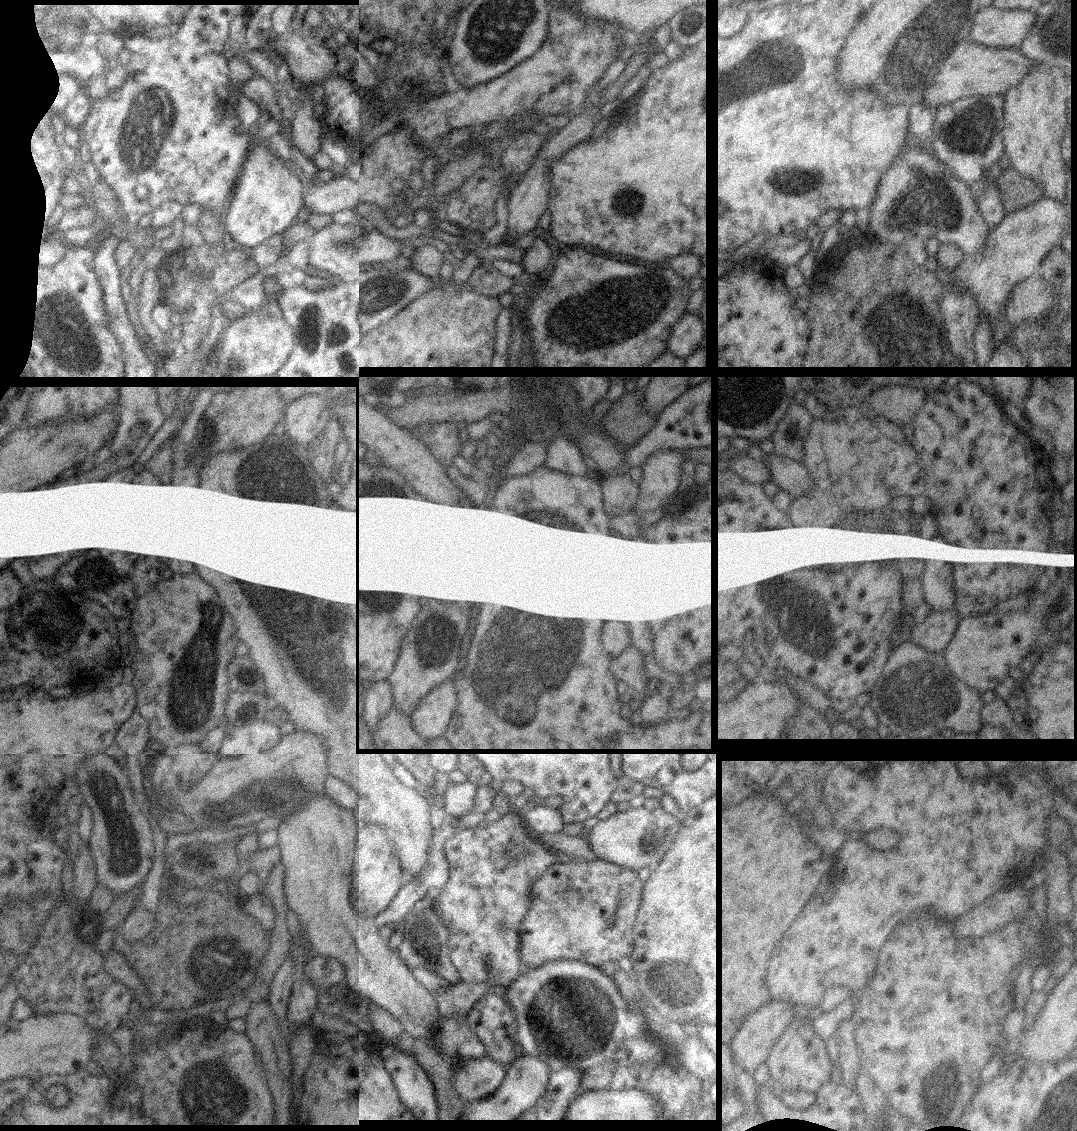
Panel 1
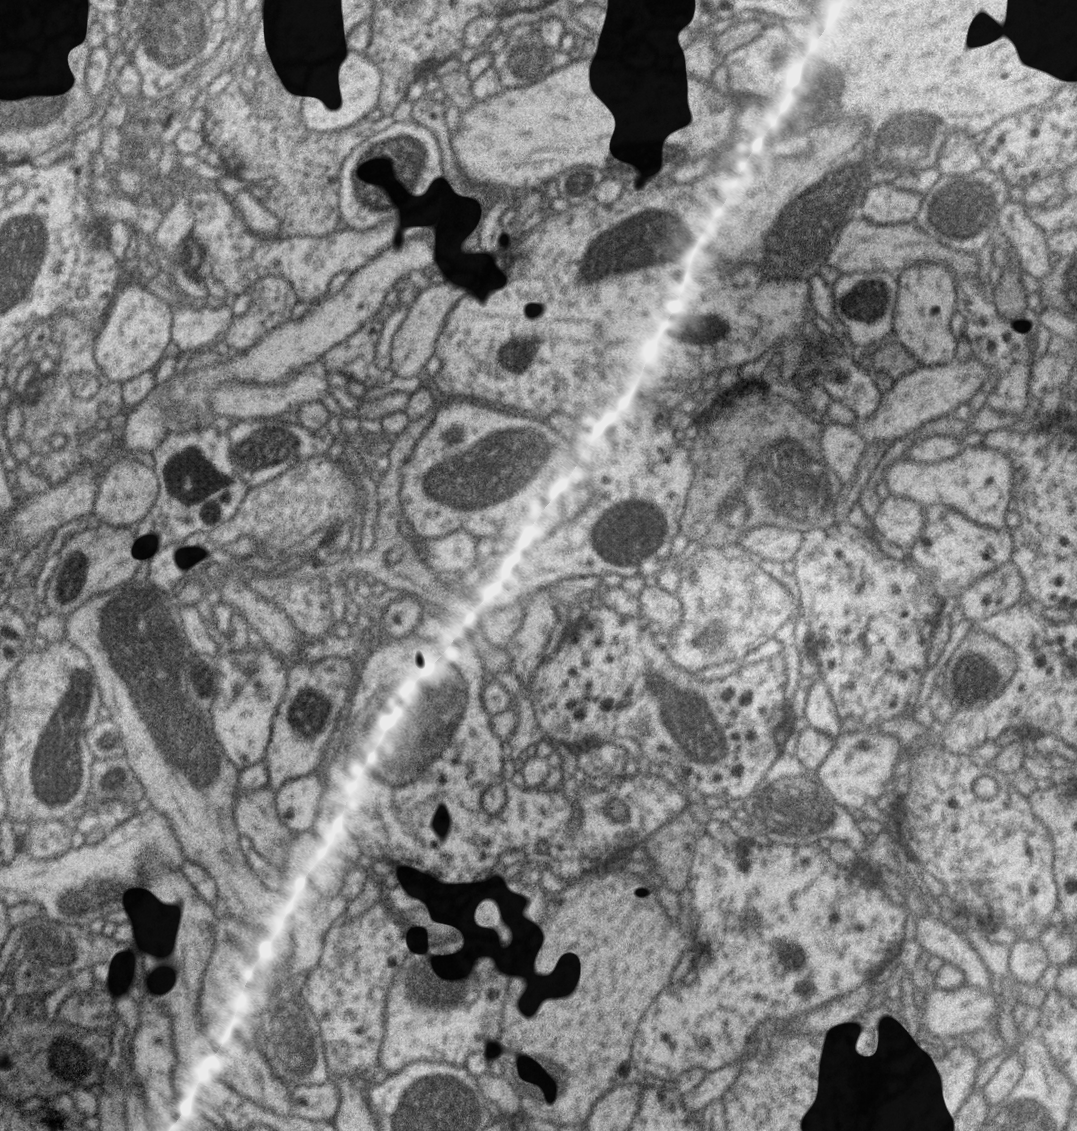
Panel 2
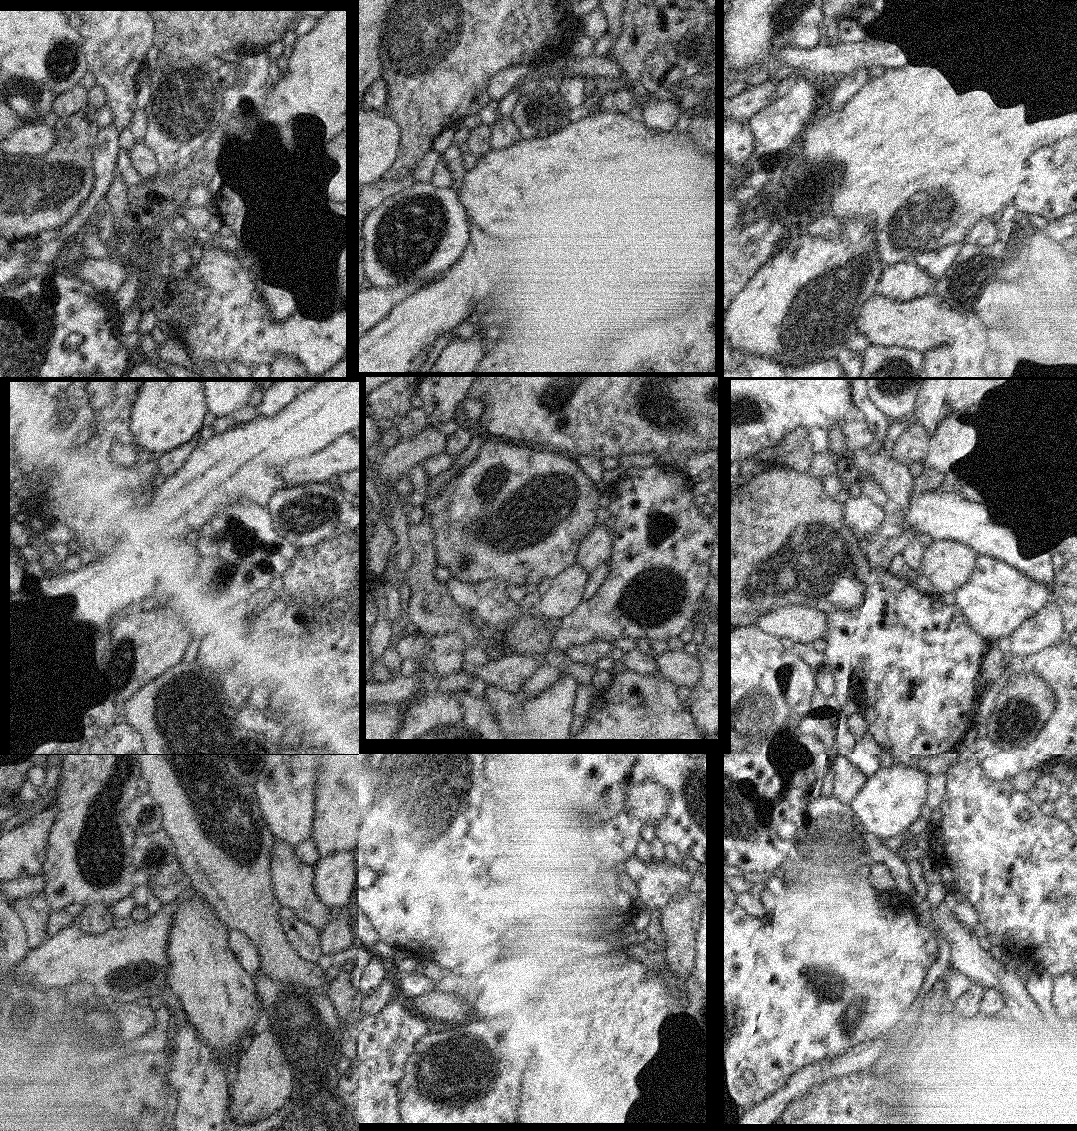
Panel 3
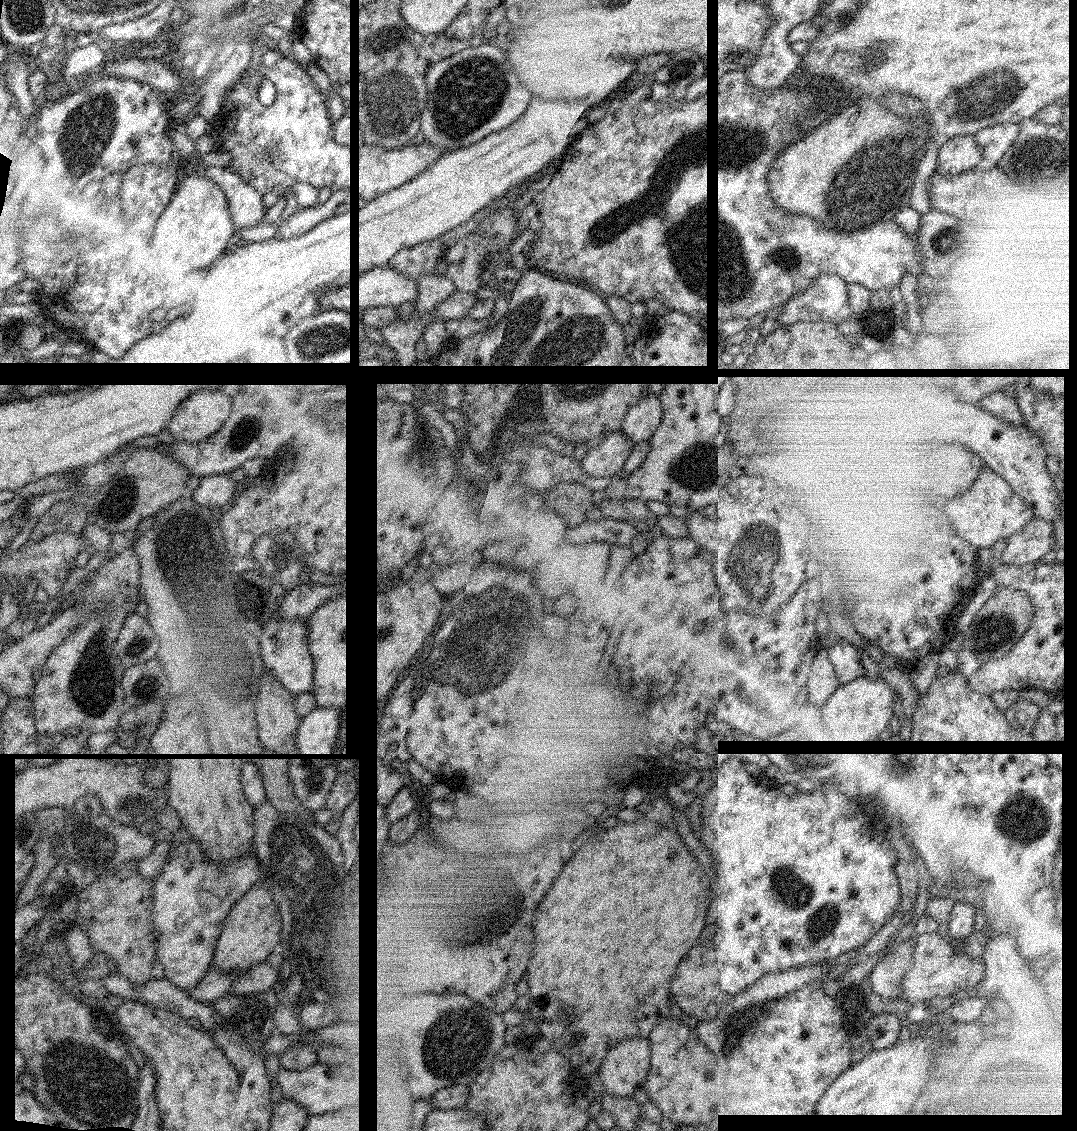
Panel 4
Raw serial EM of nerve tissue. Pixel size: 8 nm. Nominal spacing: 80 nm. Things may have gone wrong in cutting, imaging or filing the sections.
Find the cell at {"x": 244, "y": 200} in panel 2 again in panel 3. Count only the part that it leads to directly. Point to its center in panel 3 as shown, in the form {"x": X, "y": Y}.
{"x": 282, "y": 302}

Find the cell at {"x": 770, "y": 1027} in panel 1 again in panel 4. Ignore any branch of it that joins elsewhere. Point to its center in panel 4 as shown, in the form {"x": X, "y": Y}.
{"x": 627, "y": 1066}

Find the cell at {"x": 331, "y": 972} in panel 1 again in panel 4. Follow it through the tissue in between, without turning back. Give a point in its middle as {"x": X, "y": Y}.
{"x": 259, "y": 979}

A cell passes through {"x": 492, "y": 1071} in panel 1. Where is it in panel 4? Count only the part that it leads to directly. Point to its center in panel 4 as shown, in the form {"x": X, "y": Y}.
{"x": 321, "y": 1089}

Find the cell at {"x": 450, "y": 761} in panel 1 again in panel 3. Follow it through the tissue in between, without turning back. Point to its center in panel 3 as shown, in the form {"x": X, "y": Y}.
{"x": 337, "y": 936}

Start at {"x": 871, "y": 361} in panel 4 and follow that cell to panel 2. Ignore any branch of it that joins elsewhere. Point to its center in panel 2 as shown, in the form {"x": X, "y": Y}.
{"x": 841, "y": 445}

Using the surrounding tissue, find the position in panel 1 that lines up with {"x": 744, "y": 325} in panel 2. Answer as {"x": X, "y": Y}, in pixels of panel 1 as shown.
{"x": 856, "y": 167}

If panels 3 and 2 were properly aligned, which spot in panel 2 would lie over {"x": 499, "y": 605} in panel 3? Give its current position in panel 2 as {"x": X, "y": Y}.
{"x": 464, "y": 561}

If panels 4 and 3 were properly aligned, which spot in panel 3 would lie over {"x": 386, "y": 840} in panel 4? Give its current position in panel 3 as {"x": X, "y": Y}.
{"x": 359, "y": 1019}

